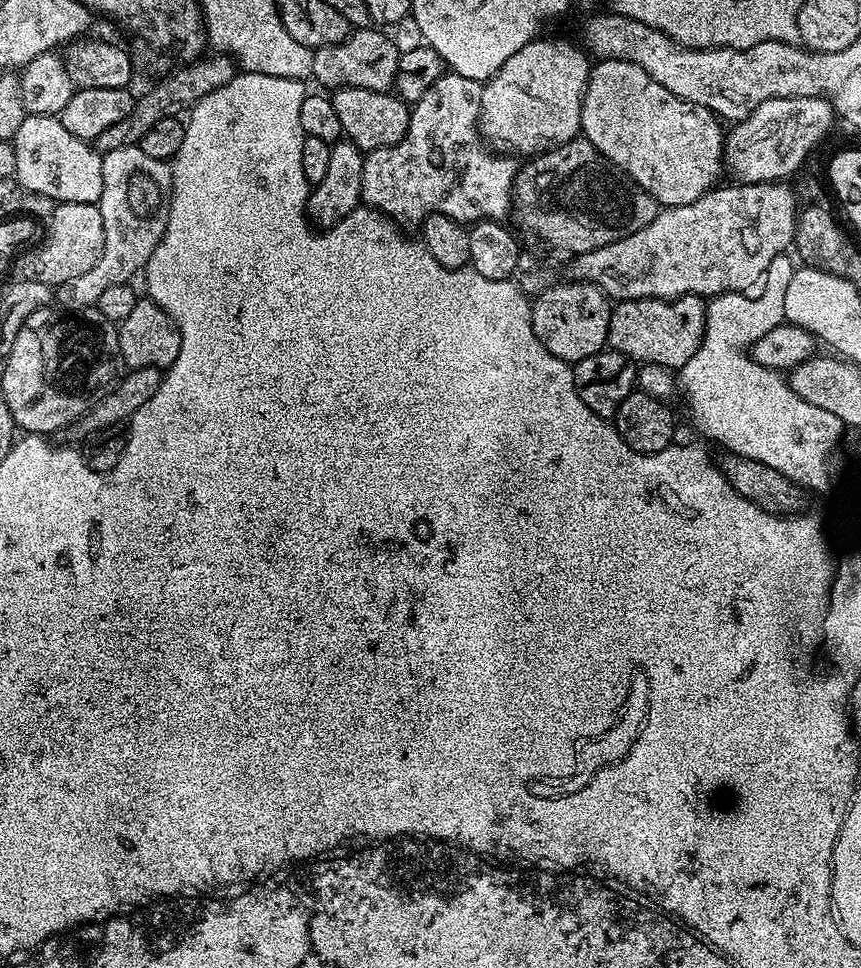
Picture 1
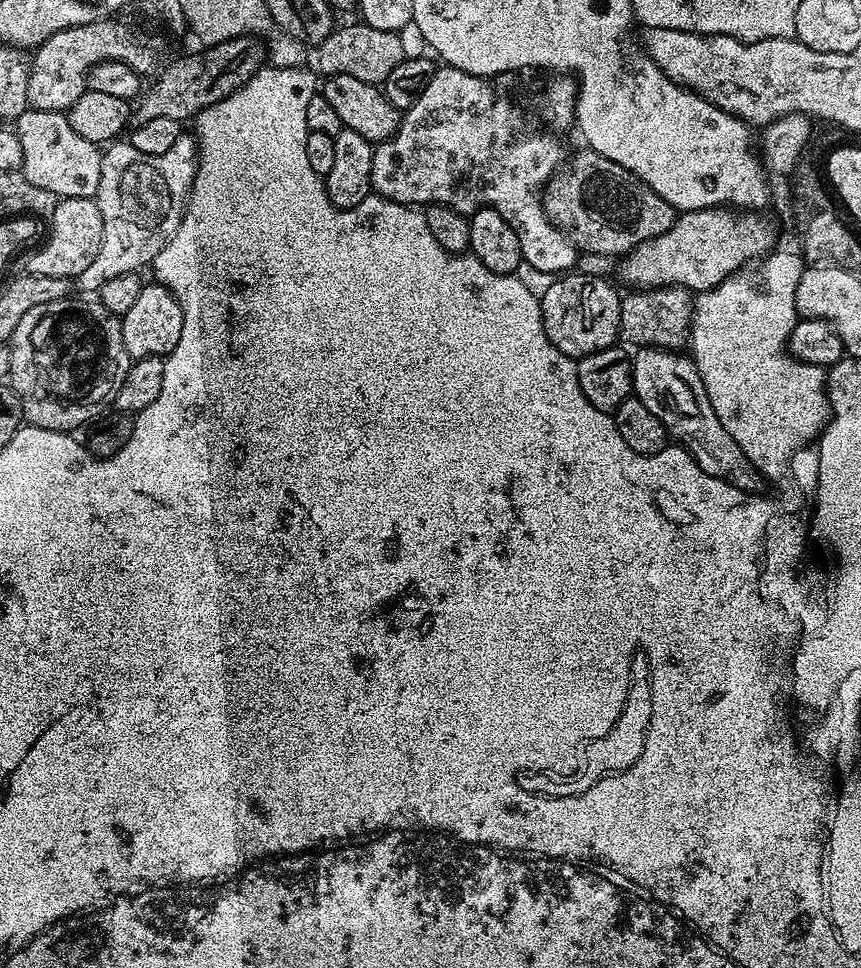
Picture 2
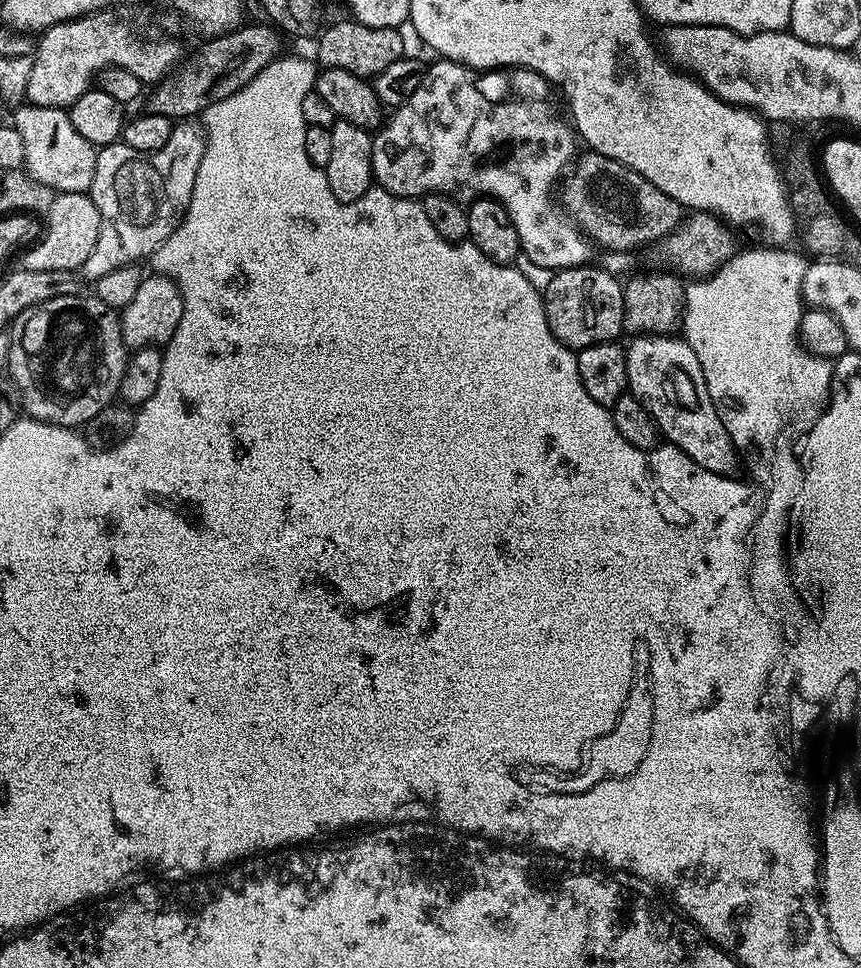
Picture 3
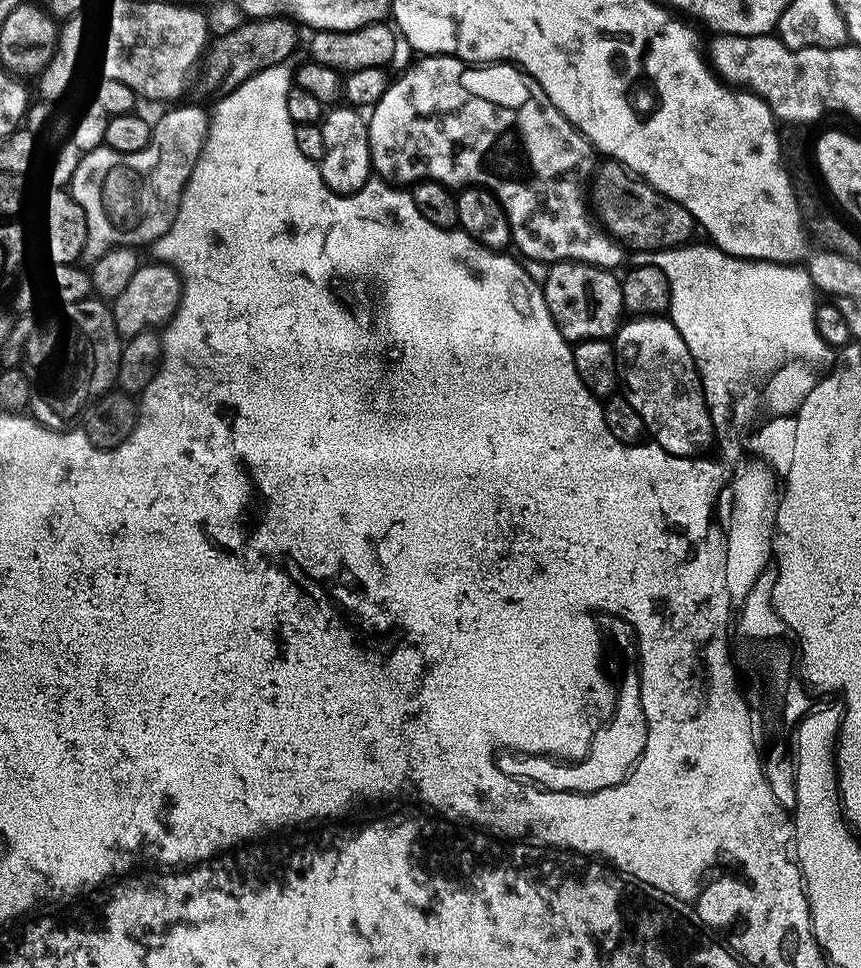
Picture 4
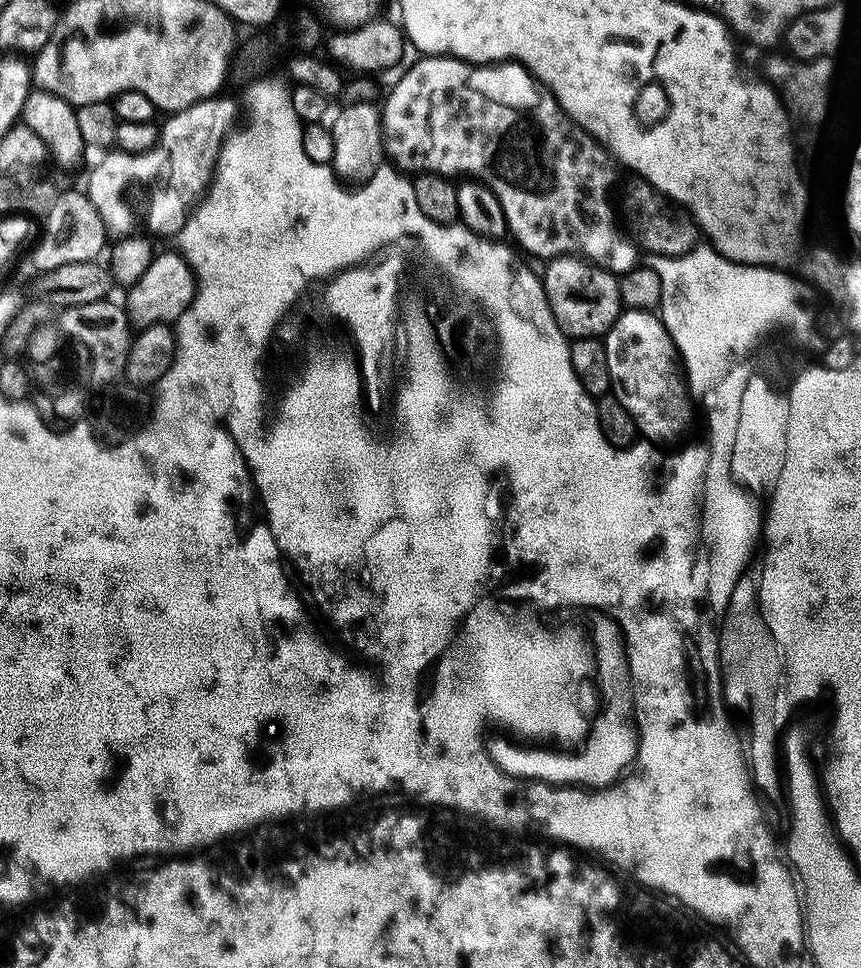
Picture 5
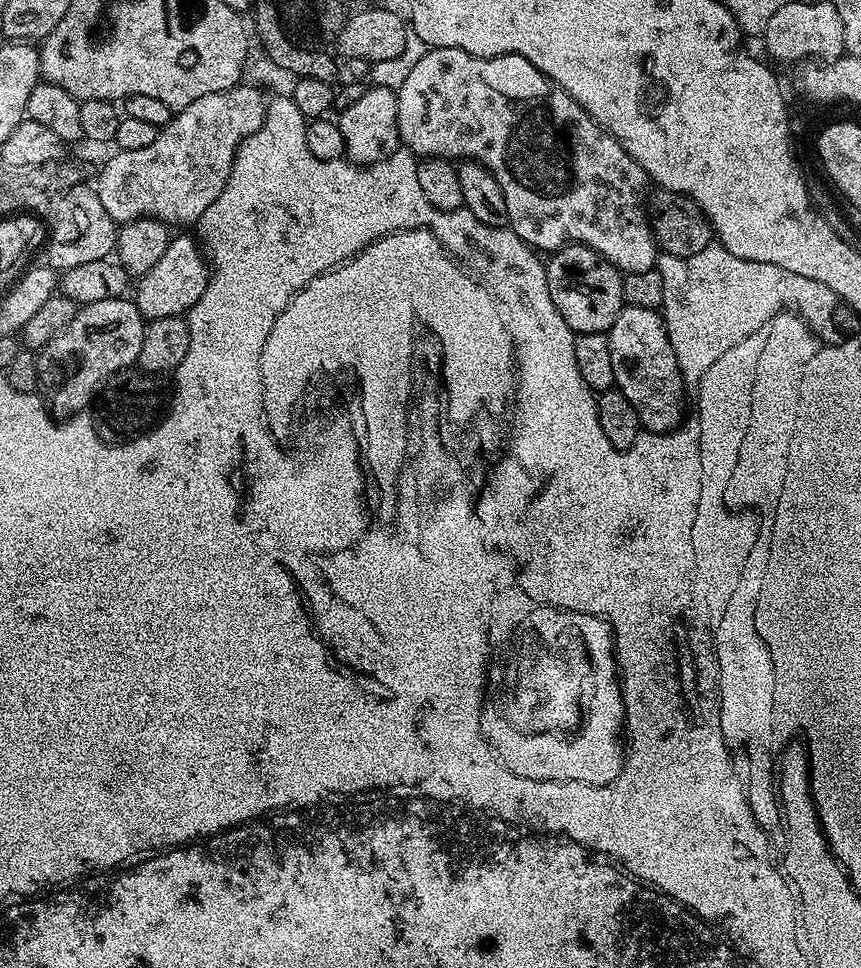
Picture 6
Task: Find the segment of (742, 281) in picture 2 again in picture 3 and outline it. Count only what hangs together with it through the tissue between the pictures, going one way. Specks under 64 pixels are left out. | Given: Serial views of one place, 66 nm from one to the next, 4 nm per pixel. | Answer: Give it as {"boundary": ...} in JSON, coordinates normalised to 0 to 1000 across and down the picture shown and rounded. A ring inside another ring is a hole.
{"boundary":[[[882,254],[873,256],[870,260],[859,260],[847,263],[846,268],[830,278],[819,289],[808,289],[801,292],[794,300],[794,316],[792,319],[792,342],[793,350],[798,351],[800,357],[807,365],[812,365],[812,371],[816,372],[818,381],[822,386],[822,393],[846,393],[846,405],[883,405],[883,413],[887,417],[934,417],[934,429],[941,432],[947,427],[952,413],[957,412],[958,401],[966,399],[962,396],[962,387],[969,384],[969,376],[965,372],[956,372],[934,358],[929,347],[929,329],[936,321],[936,315],[931,309],[934,300],[934,279],[936,269],[933,269],[925,260],[909,260],[906,254]]]}

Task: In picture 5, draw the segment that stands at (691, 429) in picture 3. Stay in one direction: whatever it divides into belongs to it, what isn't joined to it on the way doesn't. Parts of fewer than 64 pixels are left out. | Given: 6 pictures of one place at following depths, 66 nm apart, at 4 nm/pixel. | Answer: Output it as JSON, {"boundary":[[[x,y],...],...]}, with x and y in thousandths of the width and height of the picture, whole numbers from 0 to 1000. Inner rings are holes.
{"boundary":[[[757,320],[721,321],[700,352],[708,390],[715,390],[721,413],[739,428],[748,445],[754,450],[763,450],[767,456],[775,451],[784,452],[785,446],[799,438],[800,421],[796,406],[800,389],[787,371],[785,355],[768,327]]]}

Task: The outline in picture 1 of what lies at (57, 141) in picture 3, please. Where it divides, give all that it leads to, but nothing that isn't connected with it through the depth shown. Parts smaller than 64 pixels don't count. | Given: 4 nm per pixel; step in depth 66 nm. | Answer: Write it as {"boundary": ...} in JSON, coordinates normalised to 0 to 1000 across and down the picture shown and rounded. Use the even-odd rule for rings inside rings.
{"boundary":[[[29,119],[21,138],[13,143],[16,151],[16,185],[30,196],[49,200],[63,209],[111,211],[118,200],[120,160],[103,146],[77,134],[69,120]]]}

